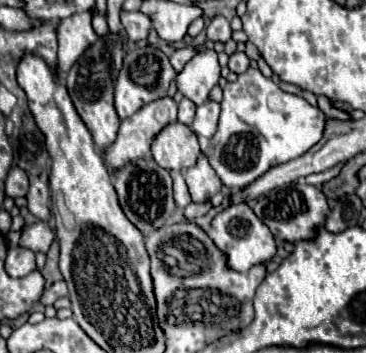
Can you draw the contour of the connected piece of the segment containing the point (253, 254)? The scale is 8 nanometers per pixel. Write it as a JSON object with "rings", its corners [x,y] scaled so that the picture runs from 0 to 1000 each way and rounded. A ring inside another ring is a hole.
{"rings":[[[675,575],[631,581],[620,586],[620,603],[598,603],[582,615],[577,643],[566,649],[571,677],[593,694],[598,711],[609,711],[620,734],[620,762],[631,768],[680,768],[702,745],[730,745],[751,722],[751,677],[724,632],[691,603],[691,592]]]}

